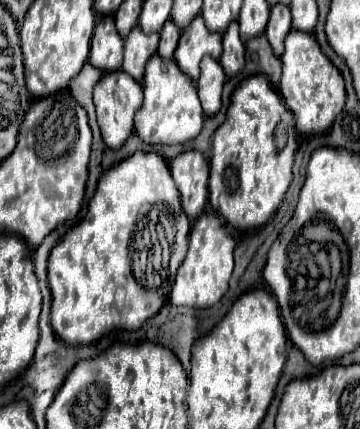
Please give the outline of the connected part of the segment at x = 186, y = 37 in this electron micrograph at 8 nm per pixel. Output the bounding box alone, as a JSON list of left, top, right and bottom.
[175,16,221,80]

